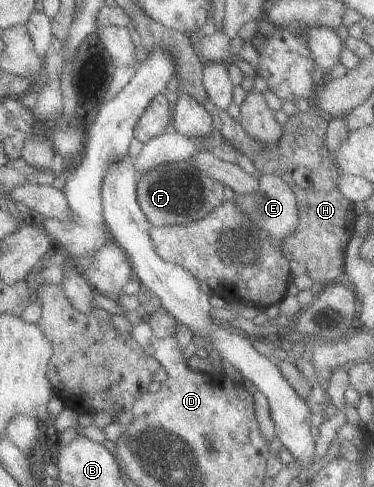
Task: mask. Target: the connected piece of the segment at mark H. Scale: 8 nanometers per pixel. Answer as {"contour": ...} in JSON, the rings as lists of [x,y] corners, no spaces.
{"contour":[[[335,166],[324,168],[320,171],[314,171],[311,177],[311,187],[302,189],[291,182],[291,189],[295,194],[298,205],[299,223],[296,230],[281,245],[281,253],[286,259],[302,261],[307,266],[308,274],[313,276],[313,281],[320,282],[322,285],[339,283],[343,281],[343,266],[345,265],[346,247],[355,233],[355,209],[354,204],[346,200],[338,191],[340,172]]]}

